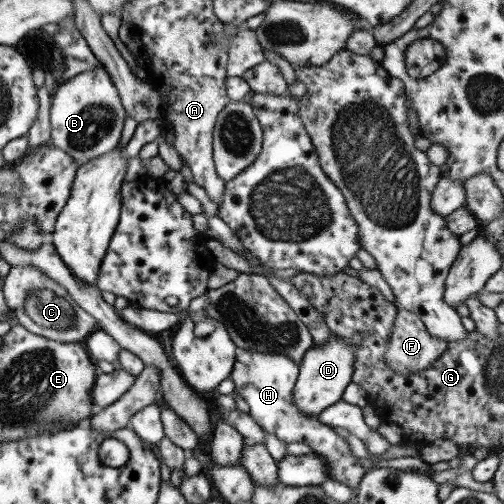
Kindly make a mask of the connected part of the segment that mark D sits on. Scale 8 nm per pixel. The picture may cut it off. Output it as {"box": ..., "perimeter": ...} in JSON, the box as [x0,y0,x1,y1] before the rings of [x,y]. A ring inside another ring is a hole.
{"box":[293,332,355,417],"perimeter":[[[331,332],[328,342],[320,348],[310,348],[299,364],[299,375],[293,390],[293,401],[301,413],[317,417],[328,406],[336,404],[343,397],[345,388],[354,374],[355,354],[352,344]]]}

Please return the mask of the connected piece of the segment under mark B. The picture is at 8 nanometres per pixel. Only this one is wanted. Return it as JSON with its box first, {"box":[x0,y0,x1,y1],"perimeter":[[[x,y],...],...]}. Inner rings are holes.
{"box":[49,62,127,165],"perimeter":[[[99,62],[94,69],[64,82],[56,90],[51,101],[49,120],[50,144],[64,151],[78,165],[111,152],[120,141],[127,113],[116,86]]]}

